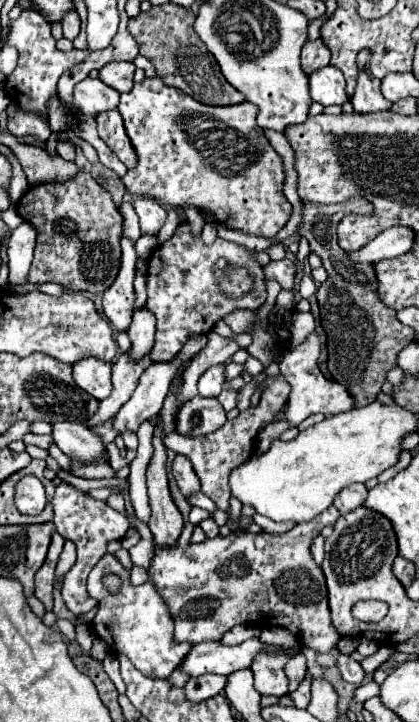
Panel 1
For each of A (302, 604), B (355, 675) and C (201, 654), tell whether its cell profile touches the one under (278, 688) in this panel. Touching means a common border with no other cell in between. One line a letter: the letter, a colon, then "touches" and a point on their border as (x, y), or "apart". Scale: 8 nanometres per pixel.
A: apart
B: apart
C: touches (268, 655)

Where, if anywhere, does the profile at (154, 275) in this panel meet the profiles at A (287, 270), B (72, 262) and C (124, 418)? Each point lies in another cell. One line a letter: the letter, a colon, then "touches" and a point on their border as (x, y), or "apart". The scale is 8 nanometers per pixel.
A: touches (264, 273)
B: apart
C: touches (181, 348)

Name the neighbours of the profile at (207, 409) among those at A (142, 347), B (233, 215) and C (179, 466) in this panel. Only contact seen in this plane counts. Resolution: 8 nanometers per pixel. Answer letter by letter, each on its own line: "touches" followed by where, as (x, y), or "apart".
A: apart
B: apart
C: apart

